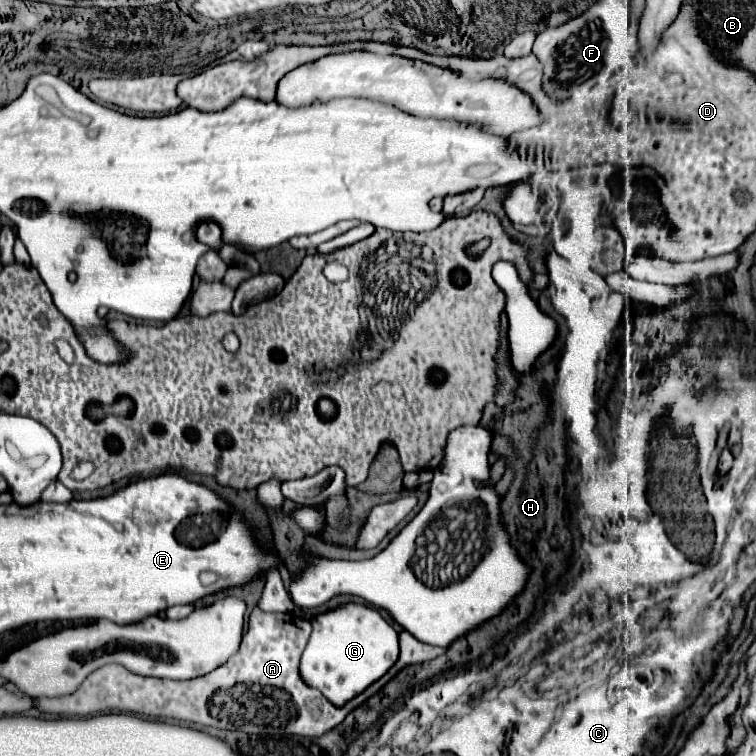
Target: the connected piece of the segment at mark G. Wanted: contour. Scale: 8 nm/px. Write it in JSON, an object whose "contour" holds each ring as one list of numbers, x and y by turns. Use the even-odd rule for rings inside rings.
{"contour":[[343,603,313,619,313,633,301,657,301,677,333,705,343,705,385,675,397,655,399,635,377,609,361,603]]}

